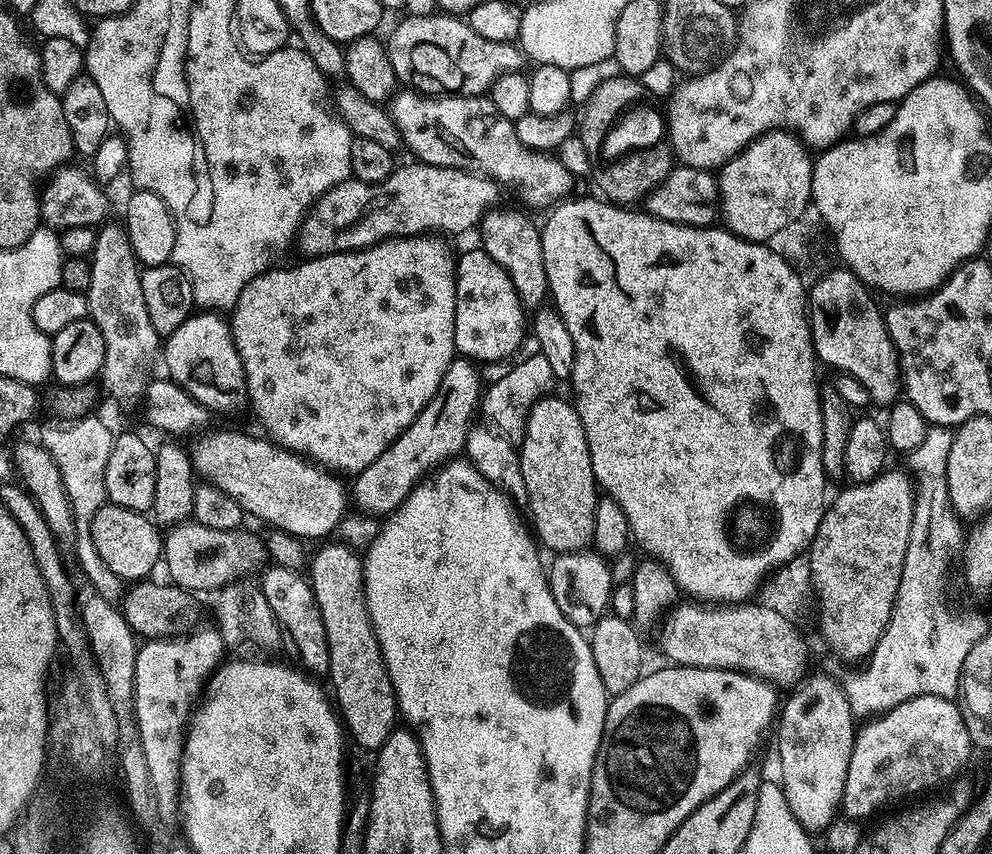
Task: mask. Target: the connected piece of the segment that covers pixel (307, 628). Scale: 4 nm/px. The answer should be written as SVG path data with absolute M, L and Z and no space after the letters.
M275 563L268 567L259 573L258 583L262 594L266 594L266 602L270 602L270 610L274 610L274 618L280 624L281 633L296 647L297 654L309 664L309 669L327 669L330 646L326 642L326 626L322 626L322 610L318 610L311 583L294 569Z

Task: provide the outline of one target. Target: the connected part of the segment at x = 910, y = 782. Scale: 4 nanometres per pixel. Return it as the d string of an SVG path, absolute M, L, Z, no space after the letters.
M919 696L910 698L889 712L873 715L856 729L854 750L850 754L850 764L846 770L846 784L842 799L842 812L845 817L860 822L863 816L872 816L883 810L887 804L908 800L919 792L928 792L947 780L952 780L968 764L974 753L974 745L966 730L964 713L955 699L947 700L941 696Z

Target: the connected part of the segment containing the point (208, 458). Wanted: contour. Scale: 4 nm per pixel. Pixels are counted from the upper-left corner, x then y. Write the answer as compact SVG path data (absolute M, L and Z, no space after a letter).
M218 432L200 440L190 455L195 471L217 484L242 506L249 517L258 516L301 538L322 536L341 527L350 508L350 492L335 471L282 448L271 439L259 440L244 432Z

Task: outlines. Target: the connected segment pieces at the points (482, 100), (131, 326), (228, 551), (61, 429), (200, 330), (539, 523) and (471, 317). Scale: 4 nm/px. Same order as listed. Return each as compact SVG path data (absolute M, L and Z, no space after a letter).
M400 90L390 101L390 115L406 148L408 144L409 150L416 155L413 157L421 164L433 164L439 168L463 168L466 172L491 176L501 186L513 184L520 188L521 198L536 208L547 209L573 195L574 177L566 170L566 166L562 166L555 155L534 152L522 146L518 142L515 123L500 114L487 95L425 96L415 90Z
M107 223L98 231L92 248L91 285L87 290L88 318L102 334L104 360L100 383L120 402L132 402L147 393L154 360L160 350L160 335L148 316L141 286L141 269L128 234L121 225Z
M195 522L171 525L162 536L162 560L165 565L168 563L167 579L177 588L201 594L229 583L237 574L255 573L266 560L264 541L259 535L244 531L210 530Z
M95 414L59 419L50 421L41 430L38 440L52 455L62 474L62 482L66 486L66 494L70 498L70 506L76 519L77 538L81 545L88 546L92 543L92 523L95 514L106 503L104 479L106 462L110 462L114 432L111 432Z
M212 310L197 311L185 318L162 344L162 362L164 358L167 375L209 410L236 408L245 403L248 395L242 358L236 349L229 321L220 316L223 315Z
M553 394L540 397L529 410L524 440L518 445L522 482L526 482L527 511L532 511L535 533L552 554L574 552L592 544L598 485L590 462L586 430L575 407Z
M475 246L464 252L455 261L456 265L456 313L454 314L454 342L457 353L480 360L504 360L520 348L526 336L526 309L521 304L510 274L484 252Z

